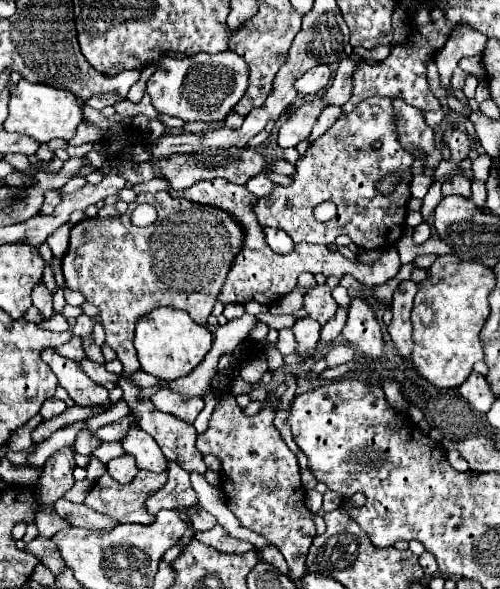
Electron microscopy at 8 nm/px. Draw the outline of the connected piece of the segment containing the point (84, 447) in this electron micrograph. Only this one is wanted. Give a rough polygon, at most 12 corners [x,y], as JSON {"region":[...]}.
{"region":[[81,431],[75,451],[89,455],[99,445],[93,433]]}

